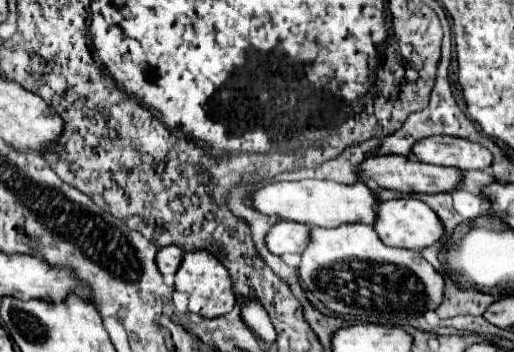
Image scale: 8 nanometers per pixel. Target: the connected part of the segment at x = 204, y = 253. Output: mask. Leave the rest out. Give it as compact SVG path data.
M192 250L192 252L184 254L184 260L176 272L174 288L188 296L188 312L200 314L204 318L224 316L224 314L232 312L236 306L232 276L230 276L228 268L222 262L218 262L218 258L210 250Z

